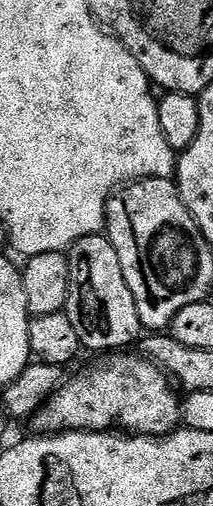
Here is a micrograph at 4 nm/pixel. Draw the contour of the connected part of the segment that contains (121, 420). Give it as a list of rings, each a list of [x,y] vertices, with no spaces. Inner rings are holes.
[[[114,351],[99,356],[97,360],[83,373],[67,376],[34,414],[32,424],[35,434],[57,435],[71,431],[108,433],[121,430],[123,425],[127,434],[161,439],[179,428],[182,421],[179,390],[153,361],[147,361],[141,355],[133,357],[130,351]]]

